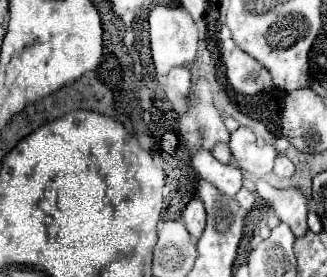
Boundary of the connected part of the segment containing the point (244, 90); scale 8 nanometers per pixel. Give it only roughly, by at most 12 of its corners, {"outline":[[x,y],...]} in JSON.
{"outline":[[244,50],[226,60],[228,84],[240,94],[272,88],[270,74]]}

